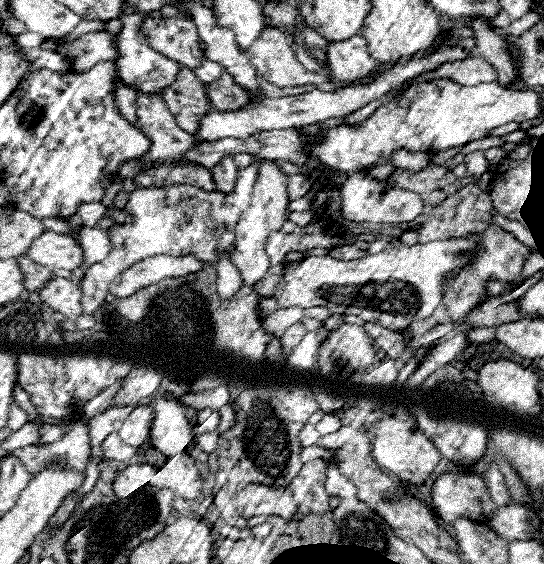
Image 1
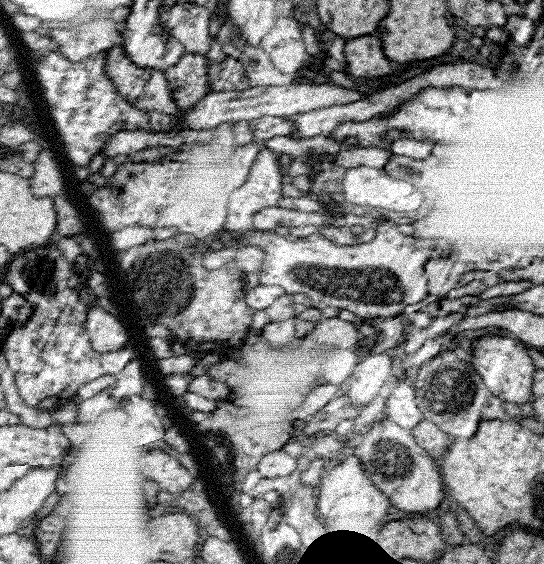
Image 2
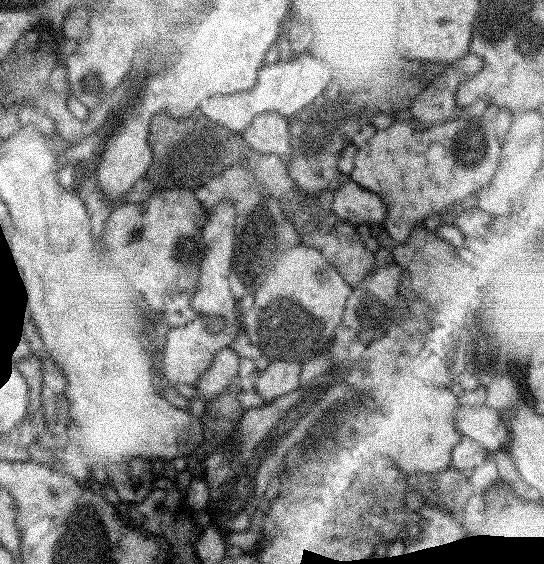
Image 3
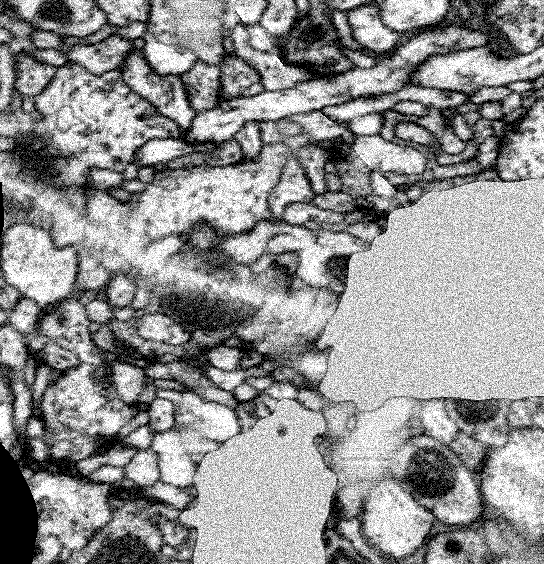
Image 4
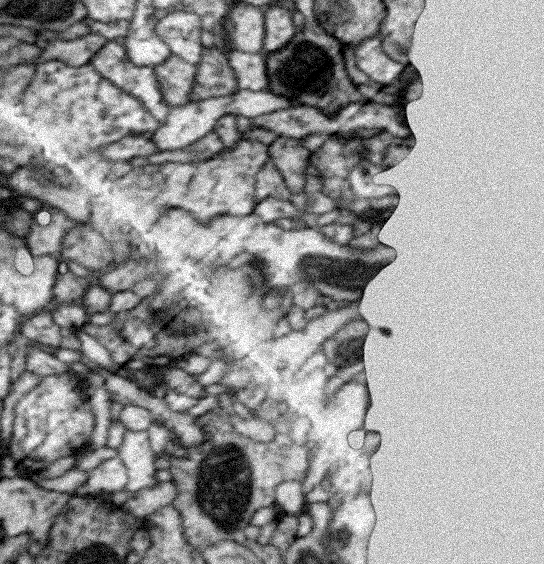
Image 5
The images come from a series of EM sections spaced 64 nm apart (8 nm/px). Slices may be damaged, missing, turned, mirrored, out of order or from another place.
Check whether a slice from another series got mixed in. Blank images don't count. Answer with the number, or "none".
3

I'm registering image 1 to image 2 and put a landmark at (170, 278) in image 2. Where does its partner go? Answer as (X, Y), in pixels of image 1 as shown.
(190, 320)

